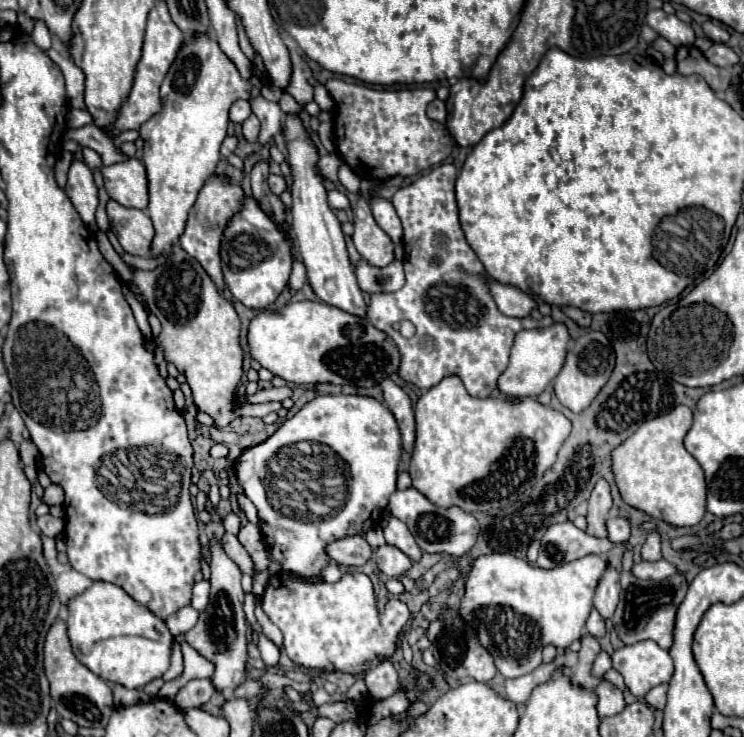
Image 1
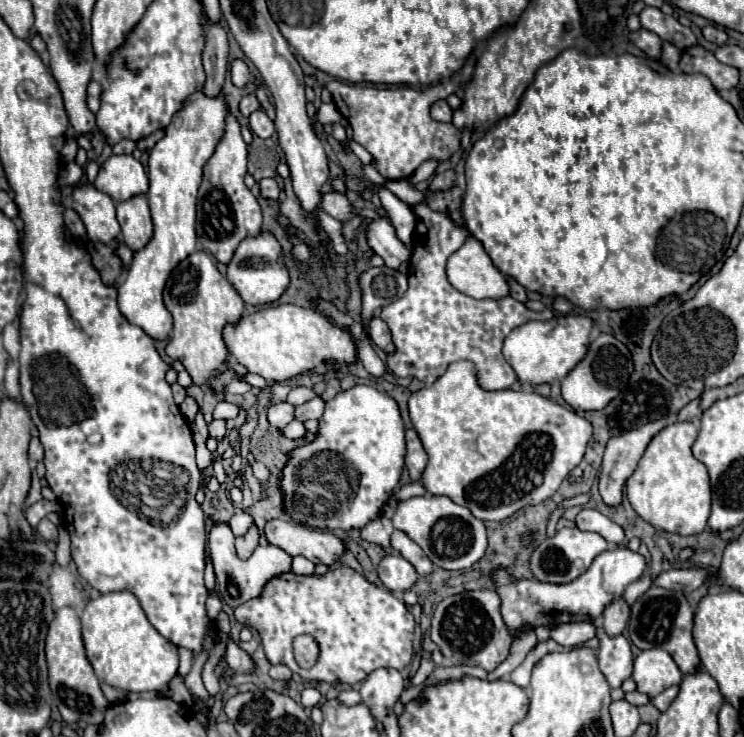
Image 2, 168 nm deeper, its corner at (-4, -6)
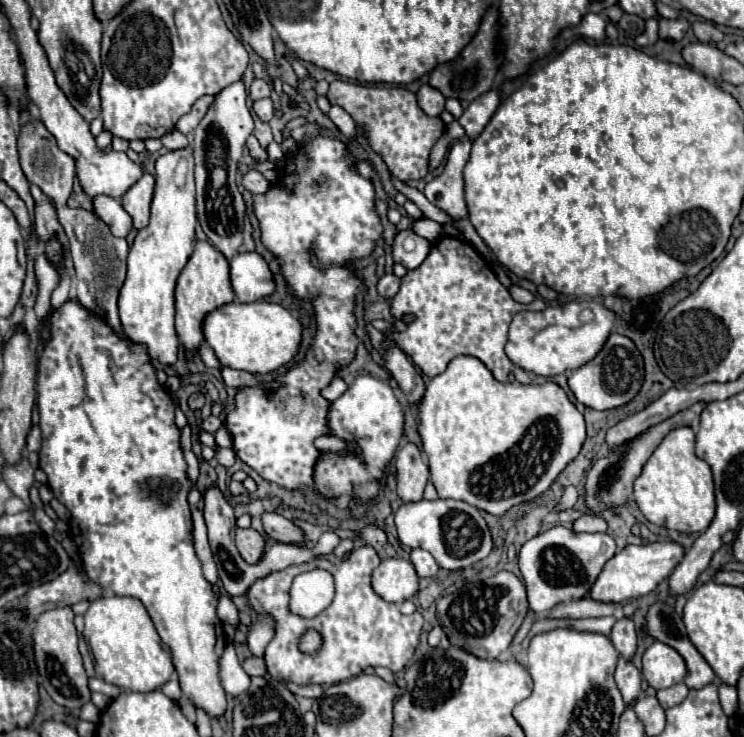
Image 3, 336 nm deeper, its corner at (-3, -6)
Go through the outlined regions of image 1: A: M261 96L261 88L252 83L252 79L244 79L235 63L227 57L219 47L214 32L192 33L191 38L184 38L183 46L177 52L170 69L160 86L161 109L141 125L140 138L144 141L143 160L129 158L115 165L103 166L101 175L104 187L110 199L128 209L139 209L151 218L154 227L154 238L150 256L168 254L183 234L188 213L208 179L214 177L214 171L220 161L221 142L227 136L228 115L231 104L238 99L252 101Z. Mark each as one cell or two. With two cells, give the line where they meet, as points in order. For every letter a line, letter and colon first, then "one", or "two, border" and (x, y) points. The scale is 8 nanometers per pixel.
A: two, border (142, 161), (147, 180), (147, 212)

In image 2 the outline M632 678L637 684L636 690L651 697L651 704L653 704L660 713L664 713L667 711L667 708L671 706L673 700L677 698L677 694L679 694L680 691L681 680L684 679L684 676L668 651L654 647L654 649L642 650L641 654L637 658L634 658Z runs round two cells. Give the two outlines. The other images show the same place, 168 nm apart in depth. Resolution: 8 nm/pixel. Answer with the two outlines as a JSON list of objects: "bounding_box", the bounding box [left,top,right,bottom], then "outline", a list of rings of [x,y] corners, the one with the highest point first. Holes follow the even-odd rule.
[{"bounding_box":[632,647,684,698],"outline":[[[654,647],[642,650],[641,654],[634,658],[632,678],[637,684],[636,690],[652,698],[668,687],[681,684],[684,676],[668,651]]]},{"bounding_box":[651,684,680,713],"outline":[[[680,684],[673,685],[672,687],[668,687],[662,693],[659,693],[656,697],[652,697],[651,704],[660,711],[660,713],[664,713],[667,711],[667,708],[671,706],[673,700],[677,698],[677,694],[680,691]]]}]

